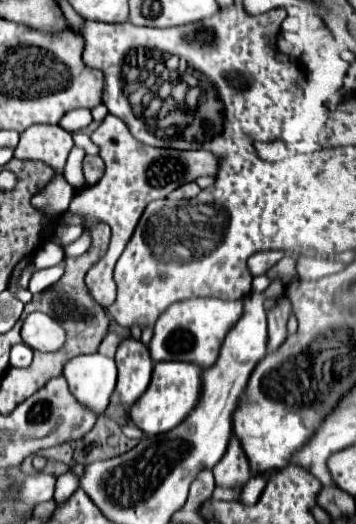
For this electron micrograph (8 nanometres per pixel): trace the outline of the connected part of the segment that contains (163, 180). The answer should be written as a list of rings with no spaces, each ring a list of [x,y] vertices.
[[[107,114],[101,126],[91,134],[93,144],[101,148],[99,156],[105,160],[107,170],[105,176],[91,188],[85,188],[81,194],[75,194],[69,212],[79,214],[83,218],[83,226],[95,226],[99,222],[111,226],[111,244],[103,260],[95,264],[85,276],[85,284],[91,296],[103,306],[111,306],[117,294],[117,286],[113,282],[113,266],[121,256],[125,244],[133,236],[133,230],[147,208],[149,202],[157,198],[167,198],[175,188],[195,182],[201,176],[217,176],[219,160],[209,150],[173,150],[173,148],[155,148],[141,144],[135,140],[127,124],[113,114]]]

